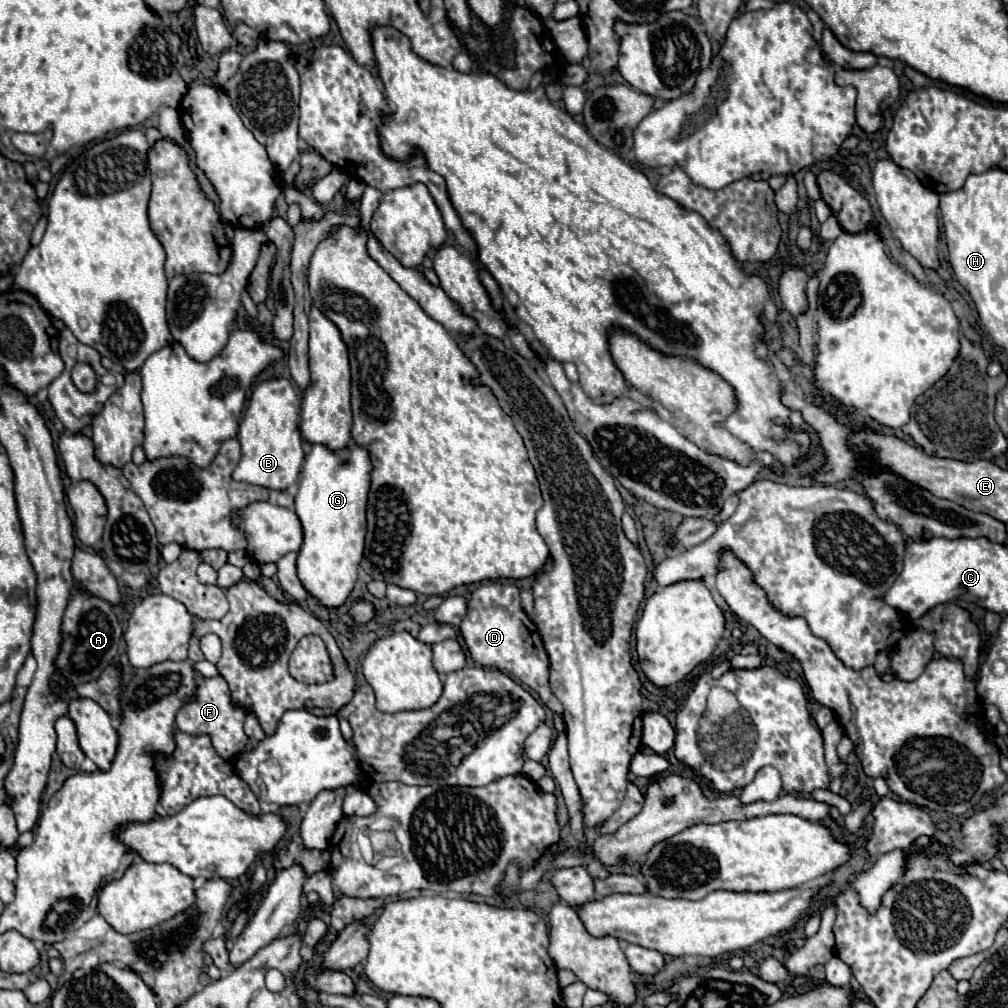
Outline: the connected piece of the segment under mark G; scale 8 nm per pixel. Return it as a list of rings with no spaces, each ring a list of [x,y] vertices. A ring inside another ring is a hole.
[[[315,444],[311,454],[305,458],[301,478],[299,478],[299,492],[295,496],[295,514],[303,526],[303,544],[297,552],[297,576],[305,590],[319,600],[325,608],[339,608],[345,604],[353,586],[357,582],[357,570],[363,558],[365,546],[365,506],[367,506],[367,492],[369,492],[369,472],[371,462],[367,450],[359,448],[357,444],[349,444],[343,450],[331,452],[321,444]]]

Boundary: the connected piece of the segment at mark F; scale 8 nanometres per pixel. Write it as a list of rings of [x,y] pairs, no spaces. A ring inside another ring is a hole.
[[[203,678],[195,688],[193,698],[181,706],[181,710],[177,712],[177,718],[175,718],[177,728],[181,732],[209,734],[217,754],[225,760],[231,760],[233,756],[241,754],[249,742],[249,738],[243,732],[243,720],[245,720],[245,712],[231,706],[229,688],[223,678]]]

